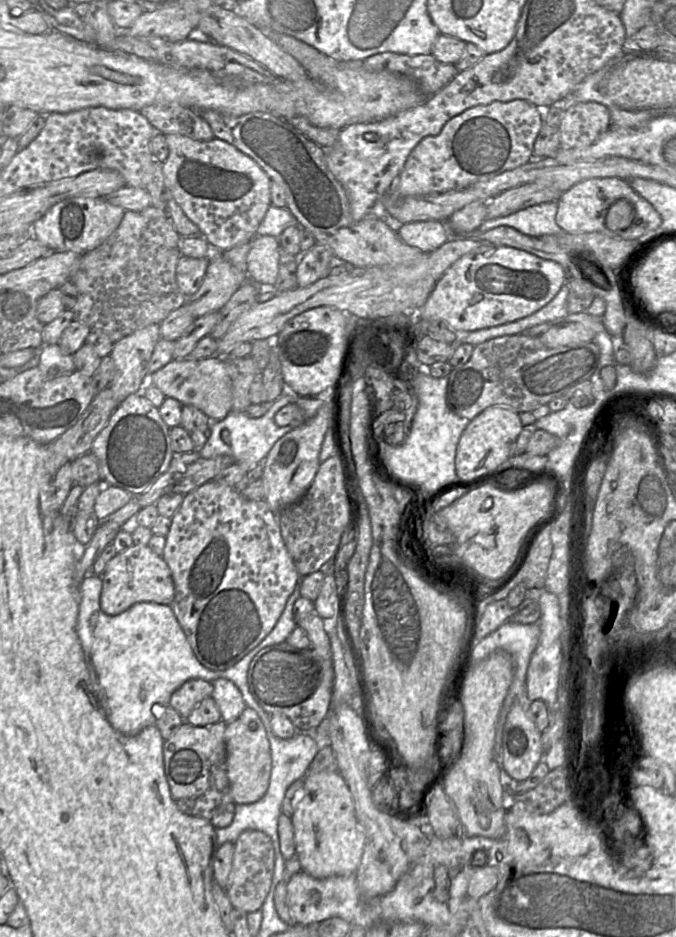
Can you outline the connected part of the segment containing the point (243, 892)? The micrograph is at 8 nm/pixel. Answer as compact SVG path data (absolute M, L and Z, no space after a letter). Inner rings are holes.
M246 830L234 843L232 869L226 893L233 908L246 913L257 911L269 893L274 871L274 849L270 837L259 830Z

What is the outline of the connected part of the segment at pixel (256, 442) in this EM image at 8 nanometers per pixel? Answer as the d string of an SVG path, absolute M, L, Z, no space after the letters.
M286 383L283 384L283 394L298 398L296 404L302 409L304 419L293 420L289 425L281 427L274 421L276 414L274 410L268 410L258 418L252 418L245 413L232 410L223 420L211 422L211 434L199 452L200 456L206 459L224 455L232 456L235 463L240 465L246 472L252 470L257 464L263 463L269 451L282 436L312 419L324 405L324 402L316 397L298 395Z

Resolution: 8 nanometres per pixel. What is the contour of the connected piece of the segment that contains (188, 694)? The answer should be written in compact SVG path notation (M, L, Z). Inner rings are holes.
M203 679L184 682L171 696L169 705L185 719L205 698L212 696L213 685Z

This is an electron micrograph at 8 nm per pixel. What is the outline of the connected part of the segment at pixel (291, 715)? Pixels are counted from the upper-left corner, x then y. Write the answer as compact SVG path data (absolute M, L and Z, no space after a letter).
M286 641L261 650L251 661L248 670L248 685L251 694L268 714L283 714L298 730L317 727L328 715L331 707L334 684L332 659L325 659L314 649L299 649Z

